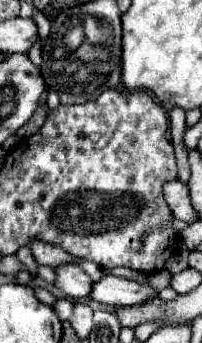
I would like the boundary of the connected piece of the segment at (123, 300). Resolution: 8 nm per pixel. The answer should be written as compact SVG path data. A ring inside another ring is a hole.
M105 275L99 283L93 283L91 299L103 305L135 305L157 297L157 291L151 285L143 285L135 279Z

